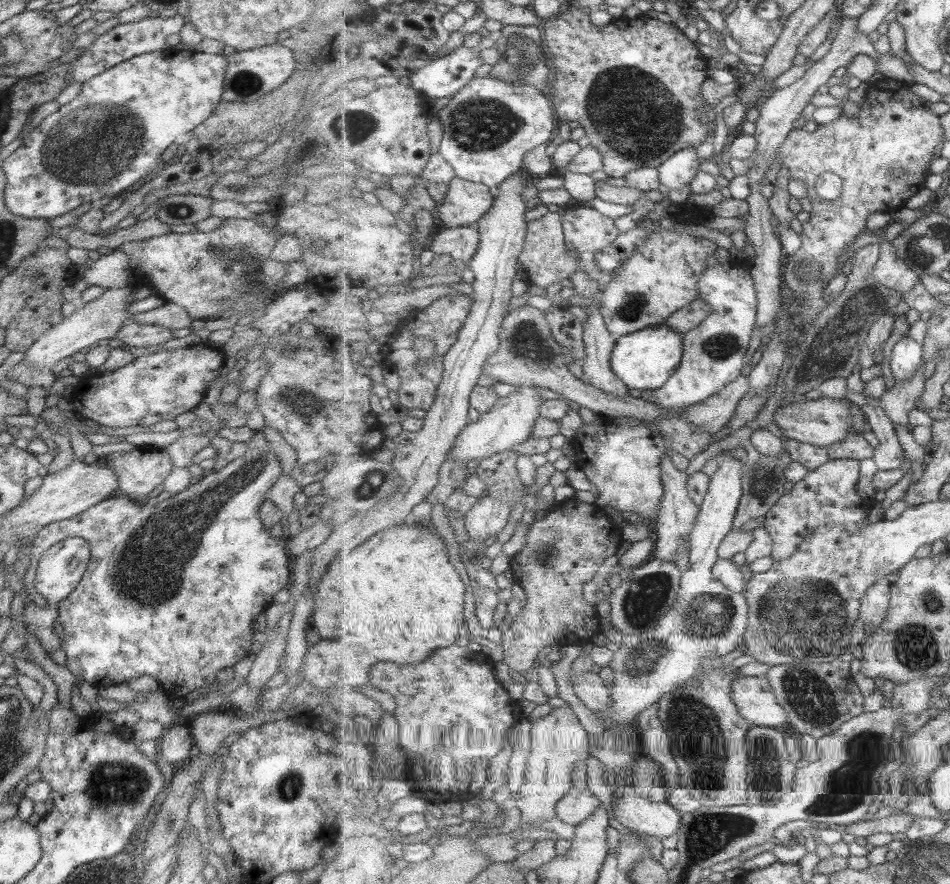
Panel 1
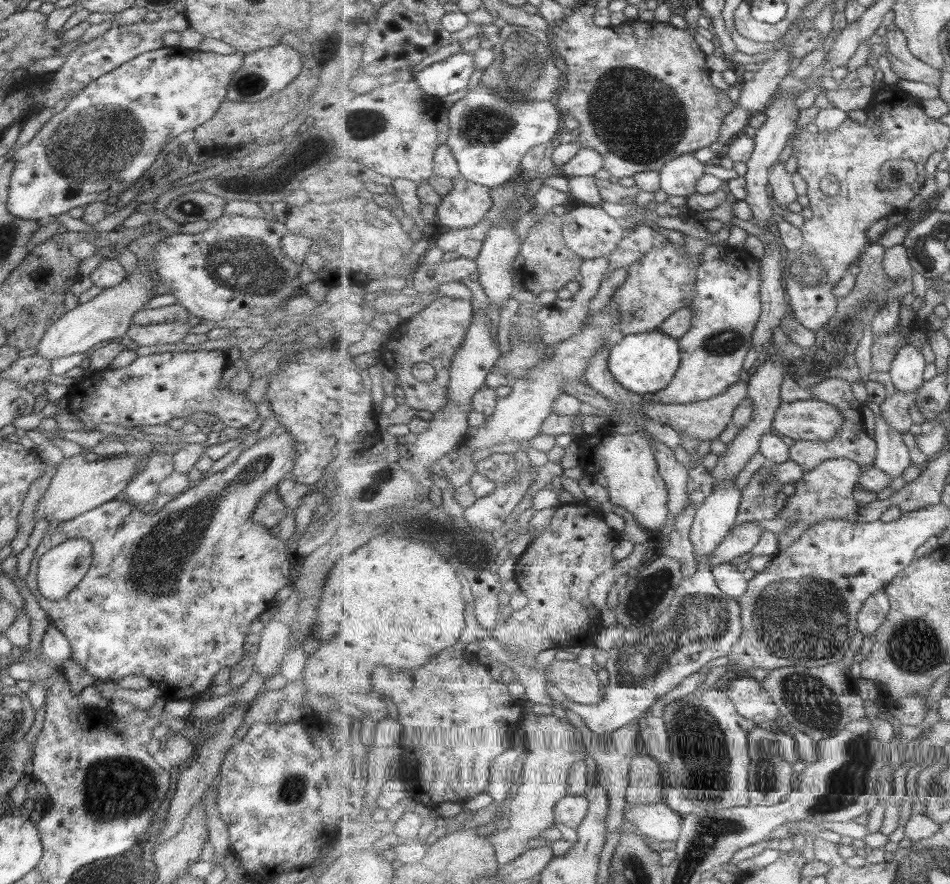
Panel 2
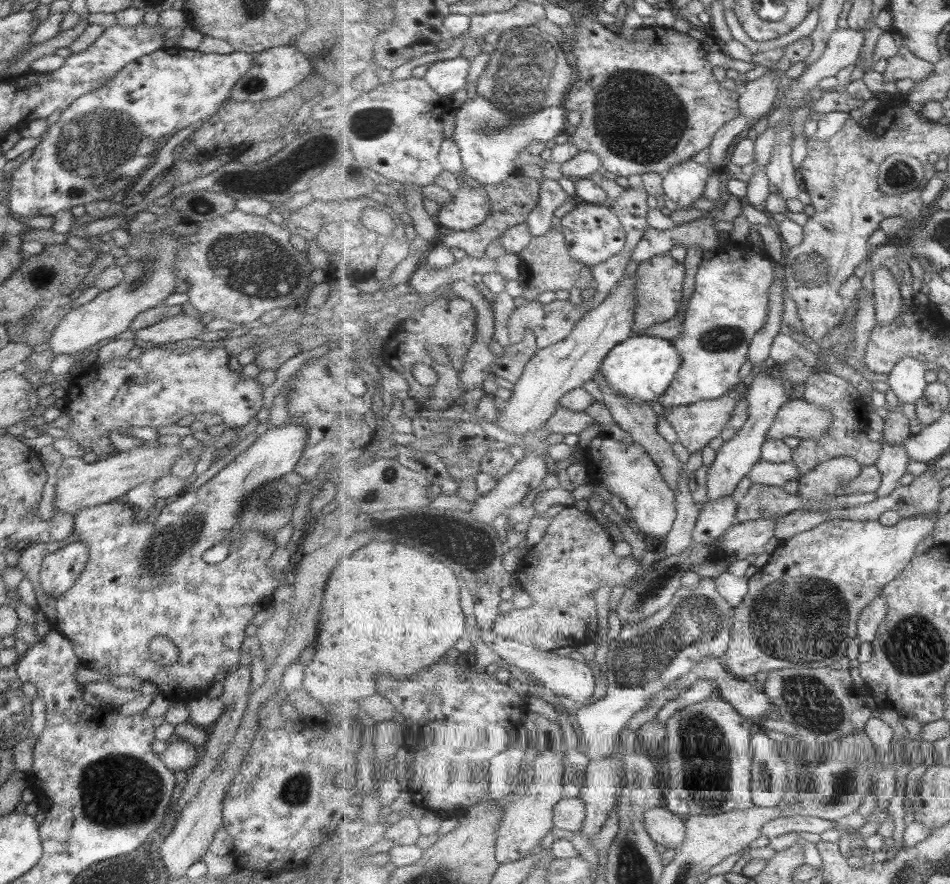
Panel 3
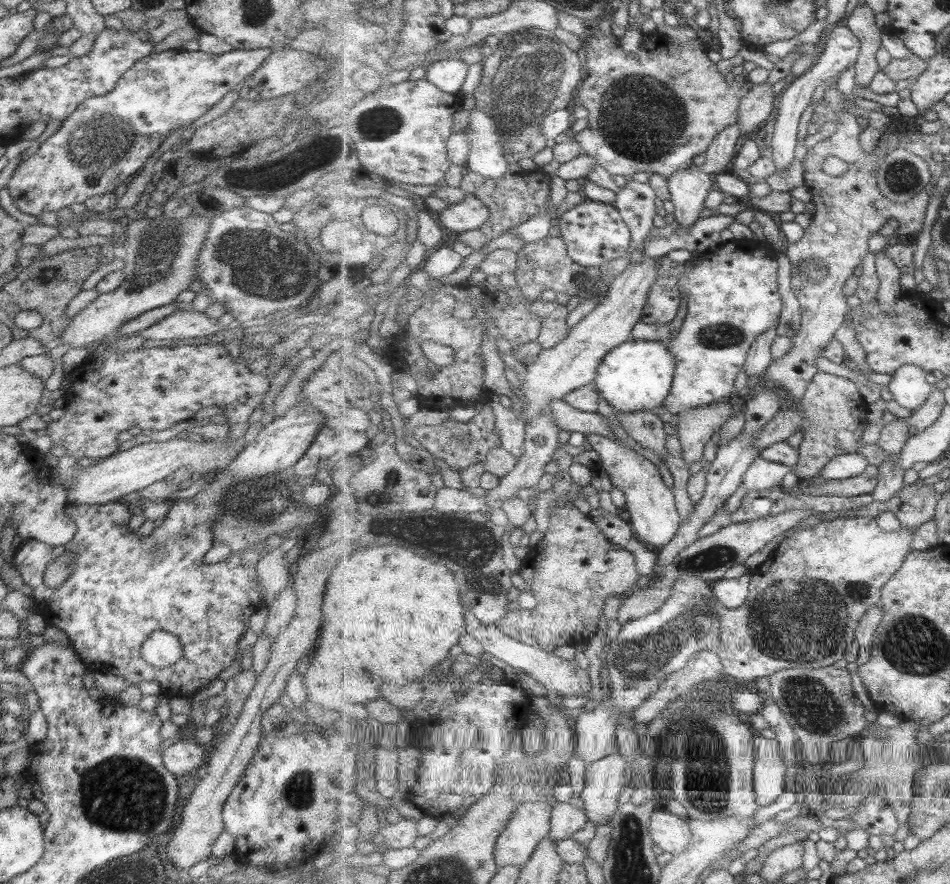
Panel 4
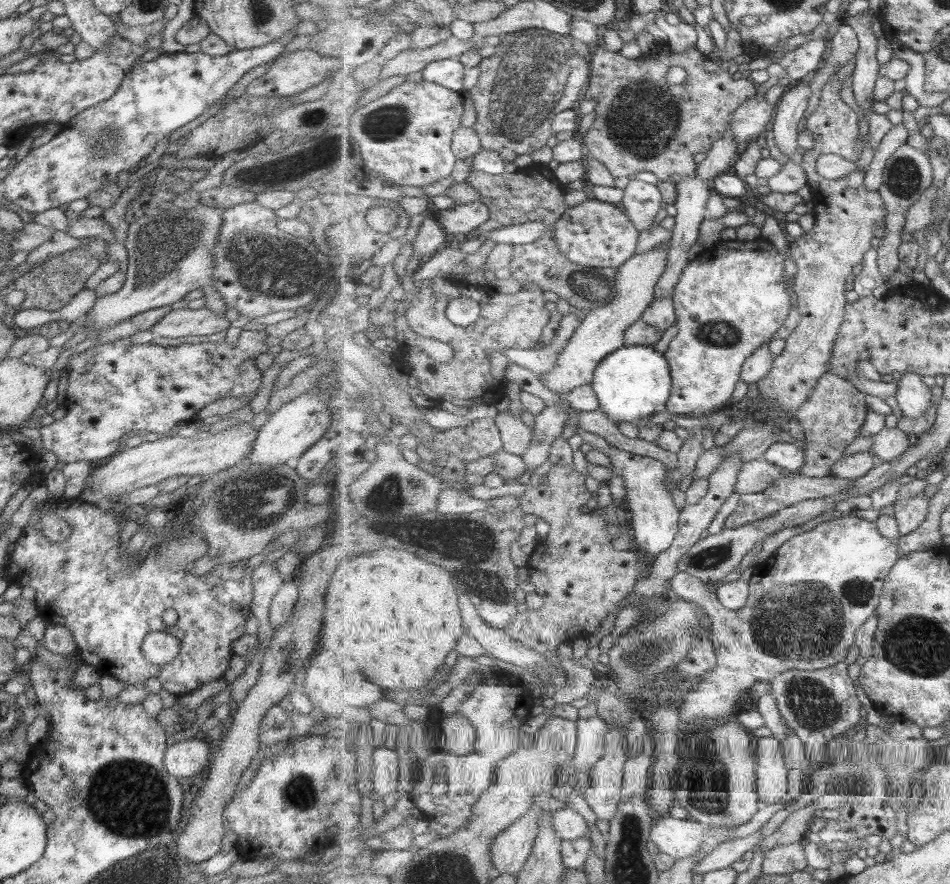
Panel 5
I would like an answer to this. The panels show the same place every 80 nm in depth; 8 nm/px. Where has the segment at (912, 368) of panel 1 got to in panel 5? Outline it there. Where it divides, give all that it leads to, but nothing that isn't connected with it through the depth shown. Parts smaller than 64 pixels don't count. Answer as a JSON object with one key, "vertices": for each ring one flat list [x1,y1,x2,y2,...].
{"vertices":[[915,371,904,372,896,377,895,397,901,413,914,419,922,417,934,403,931,387]]}

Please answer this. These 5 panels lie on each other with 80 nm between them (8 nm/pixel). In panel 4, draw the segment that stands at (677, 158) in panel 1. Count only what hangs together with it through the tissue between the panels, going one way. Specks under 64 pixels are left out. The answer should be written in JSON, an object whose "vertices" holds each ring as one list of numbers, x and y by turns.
{"vertices":[[693,164,685,170,674,172,667,179,671,202,675,207,674,218,679,225,676,230,687,234,706,208,707,196,715,190,715,176,707,174,699,165]]}

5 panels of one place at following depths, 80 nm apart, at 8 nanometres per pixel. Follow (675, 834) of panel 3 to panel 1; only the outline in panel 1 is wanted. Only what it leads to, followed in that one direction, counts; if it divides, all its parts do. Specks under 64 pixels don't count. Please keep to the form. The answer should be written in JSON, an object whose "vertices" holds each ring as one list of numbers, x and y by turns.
{"vertices":[[631,783,624,788,614,813,623,827,639,834,645,833,657,840,677,835,682,826,681,812,670,802,649,800,641,796]]}

